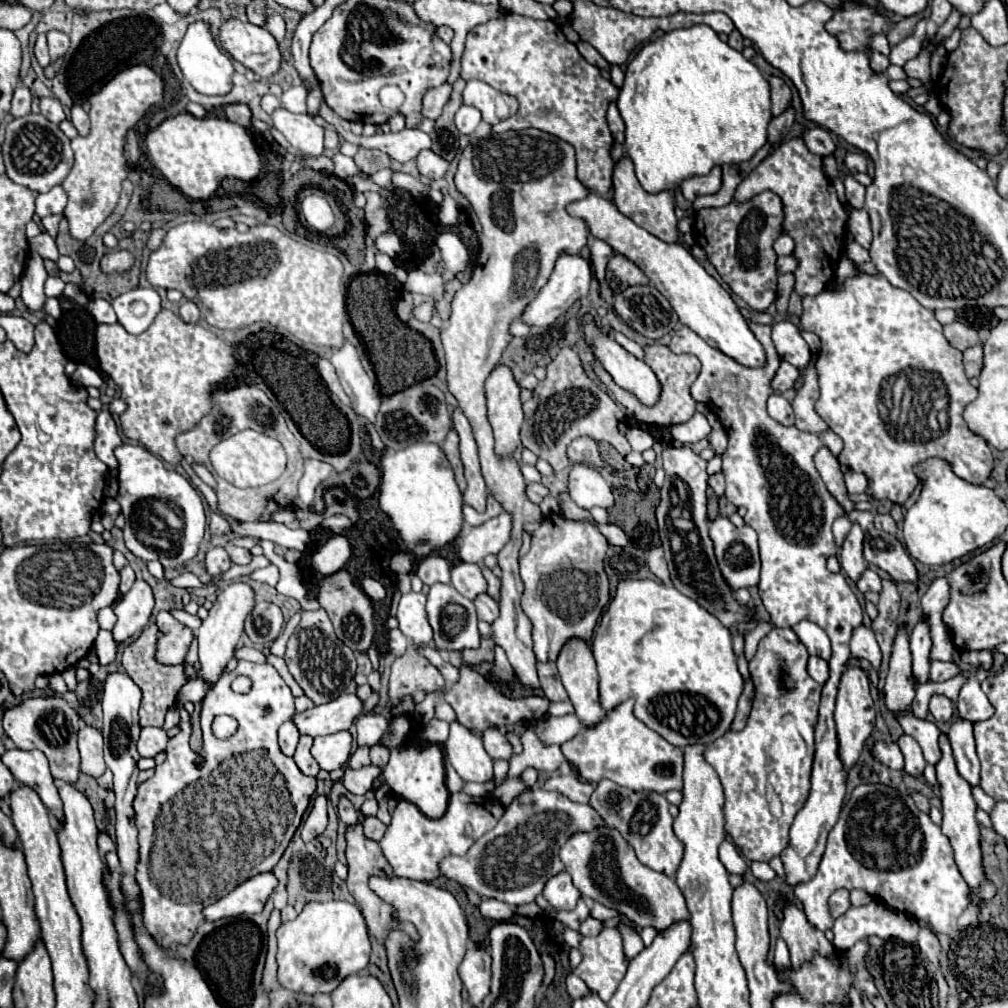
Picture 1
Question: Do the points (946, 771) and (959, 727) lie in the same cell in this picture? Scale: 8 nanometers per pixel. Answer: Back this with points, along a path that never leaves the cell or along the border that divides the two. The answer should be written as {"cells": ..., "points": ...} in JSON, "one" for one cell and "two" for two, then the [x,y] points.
{"cells":"two","points":[[947,735],[953,750],[958,774],[972,788]]}

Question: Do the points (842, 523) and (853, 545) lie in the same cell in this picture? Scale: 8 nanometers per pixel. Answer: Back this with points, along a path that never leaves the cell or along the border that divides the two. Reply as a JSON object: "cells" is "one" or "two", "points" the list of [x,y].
{"cells":"two","points":[[839,549],[842,547],[845,537],[849,534],[849,531],[851,530],[852,522]]}

